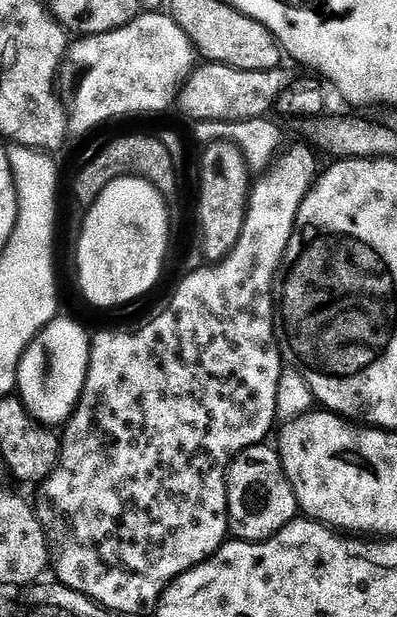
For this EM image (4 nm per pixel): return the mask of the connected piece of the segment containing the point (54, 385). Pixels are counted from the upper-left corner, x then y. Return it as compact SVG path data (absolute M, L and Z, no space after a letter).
M54 319L26 347L18 367L17 395L22 405L47 426L62 426L74 413L90 365L91 337L74 320Z

